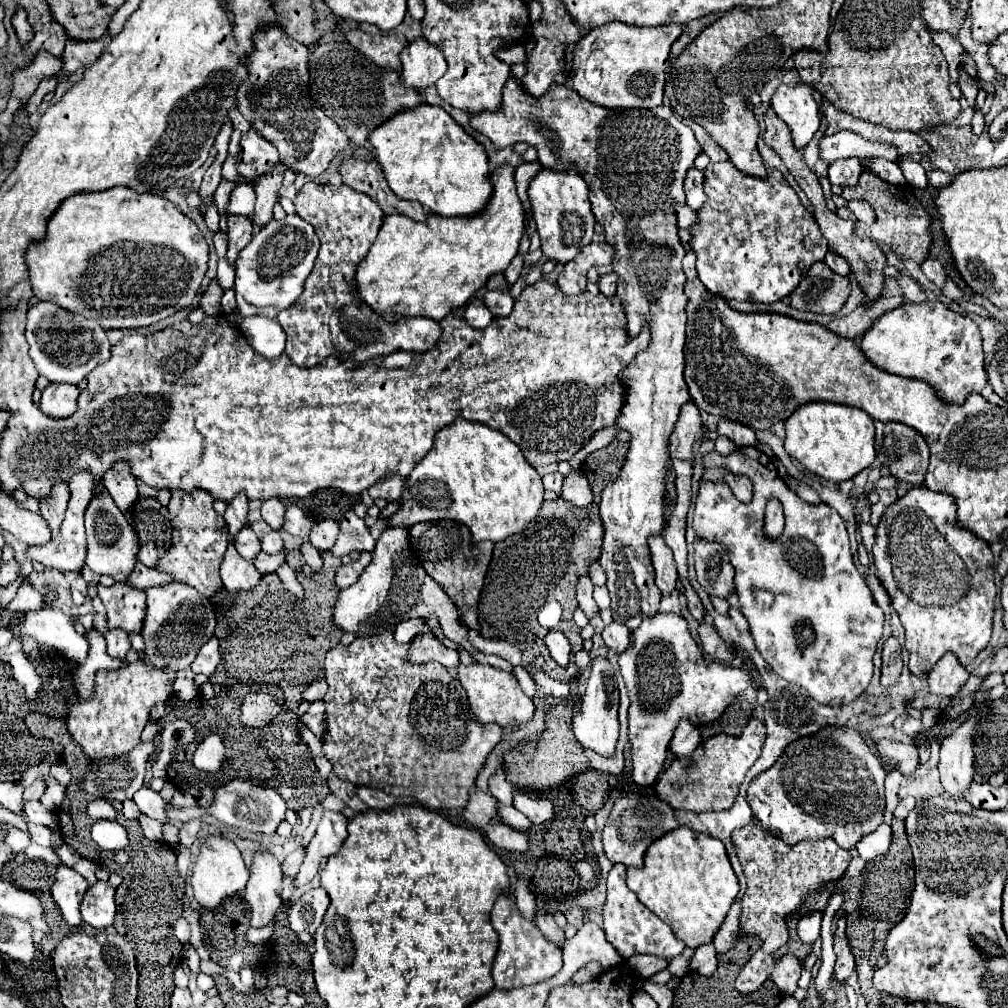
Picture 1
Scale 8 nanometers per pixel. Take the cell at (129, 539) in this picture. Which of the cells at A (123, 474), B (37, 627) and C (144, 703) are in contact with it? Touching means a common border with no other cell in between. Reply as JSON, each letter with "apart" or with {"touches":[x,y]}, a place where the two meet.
{"A":{"touches":[118,506]},"B":"apart","C":"apart"}

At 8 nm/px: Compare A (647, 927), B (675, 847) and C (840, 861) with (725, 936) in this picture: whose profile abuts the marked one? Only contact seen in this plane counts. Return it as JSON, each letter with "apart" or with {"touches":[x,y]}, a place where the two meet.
{"A":"apart","B":{"touches":[723,921]},"C":{"touches":[740,916]}}

